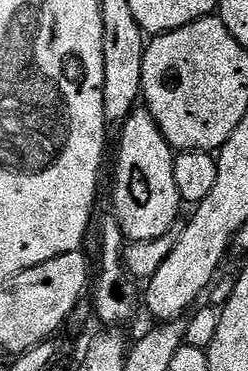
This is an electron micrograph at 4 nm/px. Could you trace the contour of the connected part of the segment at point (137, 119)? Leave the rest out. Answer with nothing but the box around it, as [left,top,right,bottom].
[113,108,181,240]

